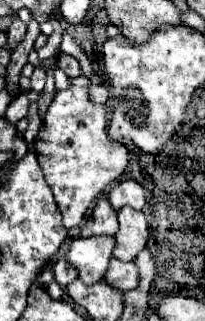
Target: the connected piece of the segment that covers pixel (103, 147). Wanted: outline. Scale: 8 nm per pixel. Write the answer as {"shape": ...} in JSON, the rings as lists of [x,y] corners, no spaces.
{"shape":[[[69,86],[57,90],[43,126],[35,140],[37,162],[45,174],[45,182],[55,196],[55,204],[63,214],[63,226],[73,228],[81,224],[89,204],[99,198],[105,188],[119,182],[129,164],[129,150],[107,134],[109,110],[105,104],[93,104],[87,88]]]}

